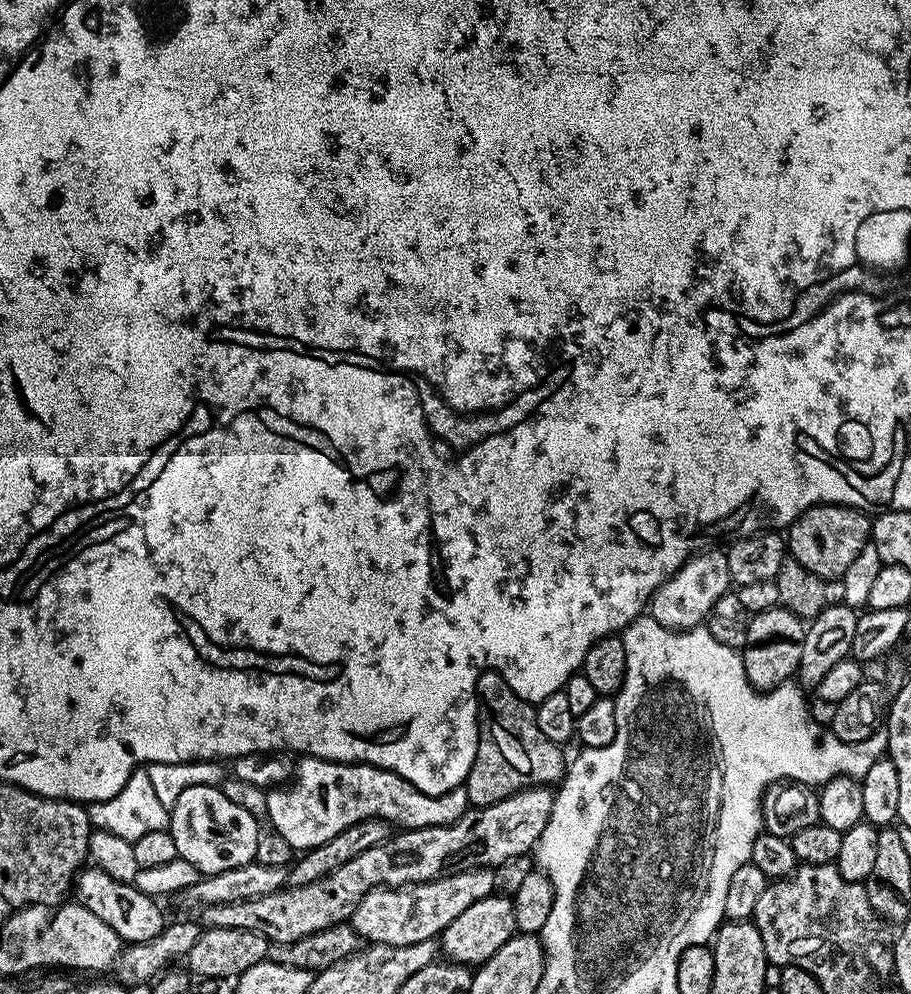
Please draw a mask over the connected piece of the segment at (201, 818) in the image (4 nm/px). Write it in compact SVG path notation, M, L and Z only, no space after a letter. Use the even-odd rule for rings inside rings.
M190 786L174 802L170 813L170 831L174 846L178 846L178 857L193 864L200 873L234 870L234 866L255 861L261 825L242 806L234 806L219 787Z

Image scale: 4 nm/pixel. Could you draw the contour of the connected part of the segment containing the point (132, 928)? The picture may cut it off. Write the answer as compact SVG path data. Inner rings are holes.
M95 866L81 868L80 875L74 881L74 896L79 904L86 906L118 934L118 938L125 945L145 944L158 938L166 927L164 912L159 908L157 901L151 896L142 894L135 884L118 882L106 874L106 870Z

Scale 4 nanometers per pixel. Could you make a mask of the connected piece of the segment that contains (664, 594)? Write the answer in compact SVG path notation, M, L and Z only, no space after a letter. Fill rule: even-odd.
M703 551L689 556L679 572L671 580L667 580L652 597L650 614L654 622L658 622L658 626L666 626L672 632L688 632L692 628L701 627L715 613L718 600L733 587L727 551Z

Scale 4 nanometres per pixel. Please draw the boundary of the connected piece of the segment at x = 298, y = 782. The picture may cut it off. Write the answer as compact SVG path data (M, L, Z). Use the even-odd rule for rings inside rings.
M304 756L296 765L294 779L290 786L271 789L267 797L267 823L275 828L278 834L282 834L286 842L290 842L293 850L322 846L330 842L330 838L342 834L342 830L370 818L386 820L400 830L434 826L446 828L450 824L456 824L470 810L467 787L461 786L441 796L431 796L422 794L418 786L406 782L406 778L385 768L375 768L372 764L339 764L336 760L320 760L317 756Z

